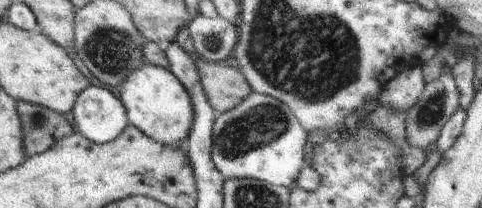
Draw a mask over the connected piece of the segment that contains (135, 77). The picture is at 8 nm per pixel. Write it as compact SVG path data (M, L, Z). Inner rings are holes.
M143 64L120 85L119 99L128 121L151 139L174 148L184 147L194 122L194 105L183 84L168 69Z

